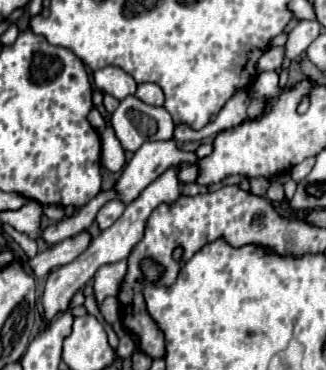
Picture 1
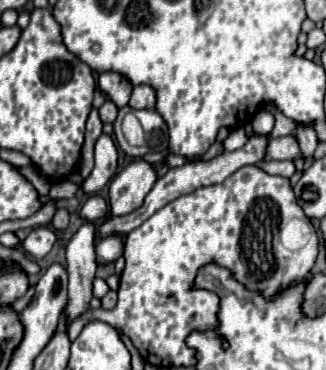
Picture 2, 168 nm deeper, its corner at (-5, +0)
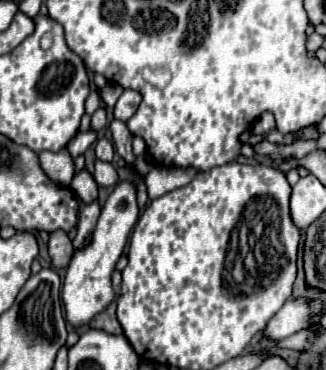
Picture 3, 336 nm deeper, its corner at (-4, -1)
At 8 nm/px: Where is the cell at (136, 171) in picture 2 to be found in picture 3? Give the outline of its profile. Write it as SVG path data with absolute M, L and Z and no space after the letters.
M123 181L115 187L115 191L105 201L89 243L81 249L75 249L75 255L67 267L63 287L61 287L61 303L63 303L65 319L73 327L91 323L91 319L97 313L105 311L109 307L109 303L113 299L117 299L119 293L113 289L111 275L113 275L115 265L127 245L127 239L129 239L135 223L137 223L137 217L139 217L139 207L137 207L135 185Z

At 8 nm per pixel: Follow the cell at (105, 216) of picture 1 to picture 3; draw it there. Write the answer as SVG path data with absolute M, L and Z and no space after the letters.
M85 167L79 173L75 173L71 187L83 199L83 203L91 203L97 197L97 181L93 173L89 173Z

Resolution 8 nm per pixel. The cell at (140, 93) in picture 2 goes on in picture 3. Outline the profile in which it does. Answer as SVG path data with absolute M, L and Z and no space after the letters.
M125 89L121 93L121 97L117 99L117 103L115 103L115 109L113 109L115 119L127 121L137 111L139 103L141 103L141 95L137 91L133 91L133 89Z

